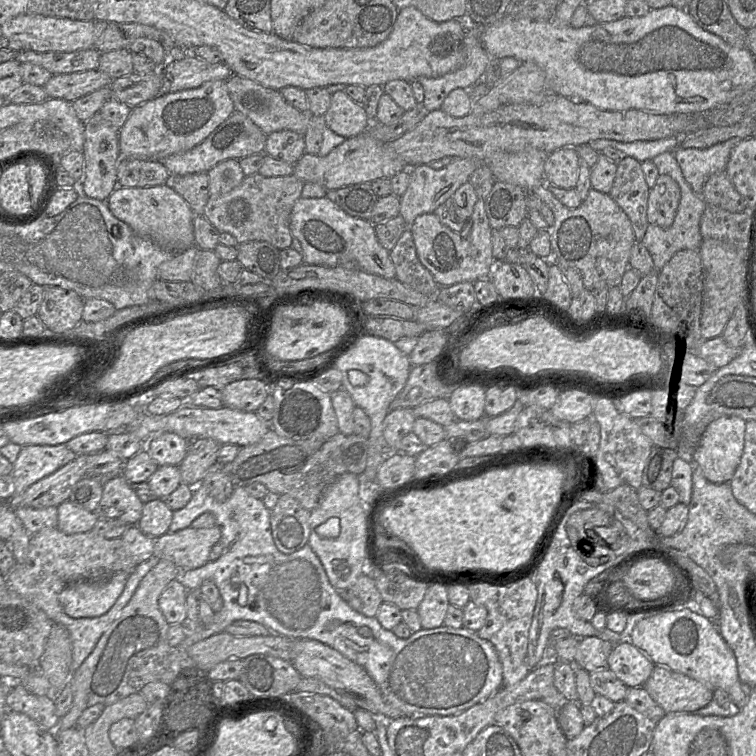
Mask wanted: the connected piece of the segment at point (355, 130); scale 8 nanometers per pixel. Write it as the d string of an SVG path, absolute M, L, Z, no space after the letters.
M344 91L332 93L330 107L323 117L326 127L345 139L364 133L372 123L363 106Z

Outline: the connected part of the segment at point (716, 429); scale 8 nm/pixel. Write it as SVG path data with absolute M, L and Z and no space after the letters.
M735 416L719 417L706 427L692 455L692 463L712 483L729 483L740 463L746 431L744 419Z

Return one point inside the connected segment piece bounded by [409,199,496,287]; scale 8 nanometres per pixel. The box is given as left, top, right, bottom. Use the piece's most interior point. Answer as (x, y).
(451, 259)

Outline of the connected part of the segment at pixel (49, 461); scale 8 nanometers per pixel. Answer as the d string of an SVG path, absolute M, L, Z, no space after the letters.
M66 444L22 446L13 463L14 495L23 494L31 485L56 472L76 456Z

